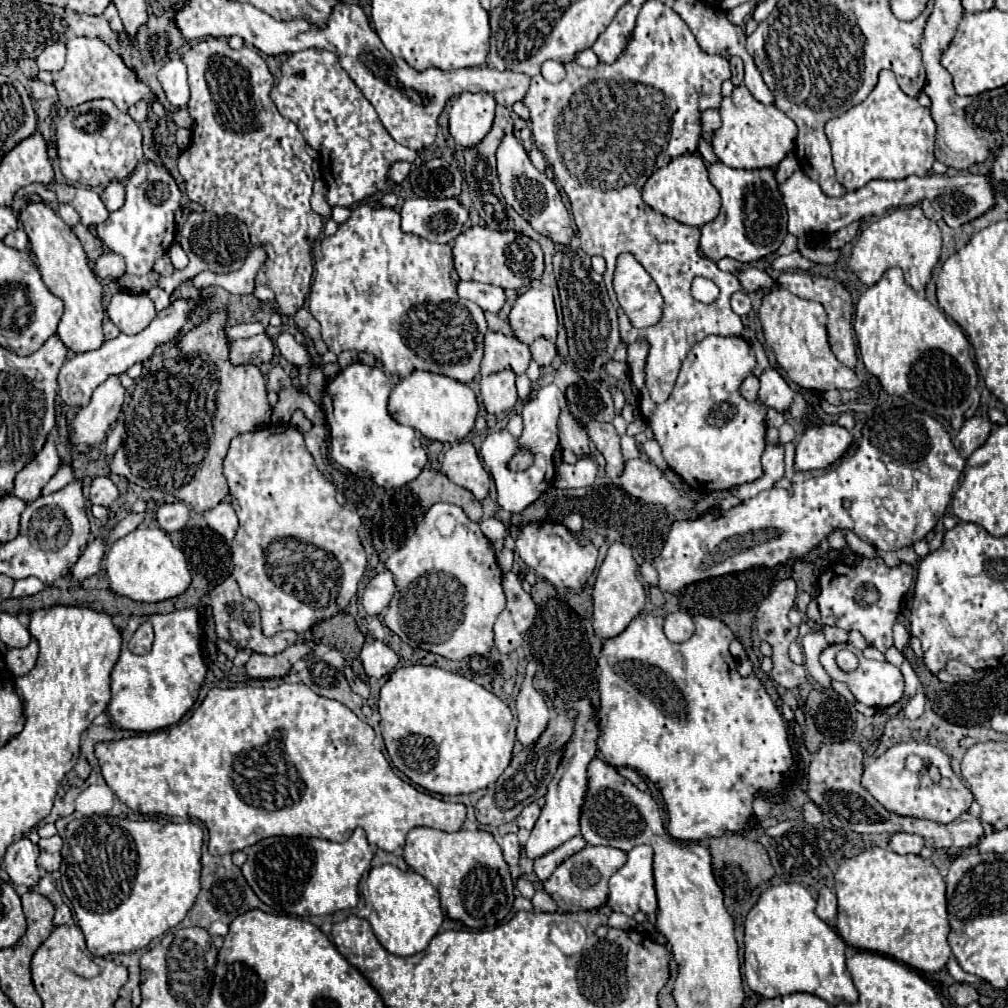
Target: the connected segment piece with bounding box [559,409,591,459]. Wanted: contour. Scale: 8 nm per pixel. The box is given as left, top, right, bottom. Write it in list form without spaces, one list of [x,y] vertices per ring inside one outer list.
[[[563,409],[559,417],[559,443],[563,449],[571,449],[573,453],[577,453],[579,459],[589,457],[591,453],[585,431],[575,423],[575,419],[567,413],[567,409]]]

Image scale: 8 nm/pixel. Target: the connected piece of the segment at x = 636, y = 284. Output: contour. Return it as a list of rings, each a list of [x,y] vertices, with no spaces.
[[[621,253],[621,257],[617,257],[613,287],[633,327],[651,327],[661,319],[663,297],[653,277],[633,253]]]

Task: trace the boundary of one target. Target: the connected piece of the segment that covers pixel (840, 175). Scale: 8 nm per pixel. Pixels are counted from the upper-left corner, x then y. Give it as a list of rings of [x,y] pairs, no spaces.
[[[881,71],[879,83],[871,95],[845,115],[831,119],[825,125],[825,133],[831,143],[837,181],[847,191],[855,191],[871,179],[905,179],[909,175],[923,177],[931,171],[935,161],[935,121],[931,111],[899,89],[893,71]]]

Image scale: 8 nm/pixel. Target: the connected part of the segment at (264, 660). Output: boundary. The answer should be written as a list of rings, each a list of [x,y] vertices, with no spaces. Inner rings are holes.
[[[295,643],[289,649],[277,653],[277,655],[261,655],[261,653],[253,653],[245,665],[247,675],[255,677],[255,679],[273,679],[273,677],[283,677],[291,665],[305,657],[309,653],[309,645],[307,643]]]

